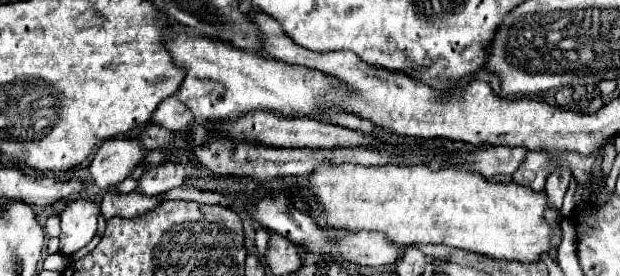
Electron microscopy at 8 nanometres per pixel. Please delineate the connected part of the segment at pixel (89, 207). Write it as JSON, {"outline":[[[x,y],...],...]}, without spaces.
{"outline":[[[77,198],[67,204],[67,208],[61,212],[61,254],[75,254],[79,248],[89,244],[97,232],[97,220],[99,220],[99,204],[87,198]]]}

